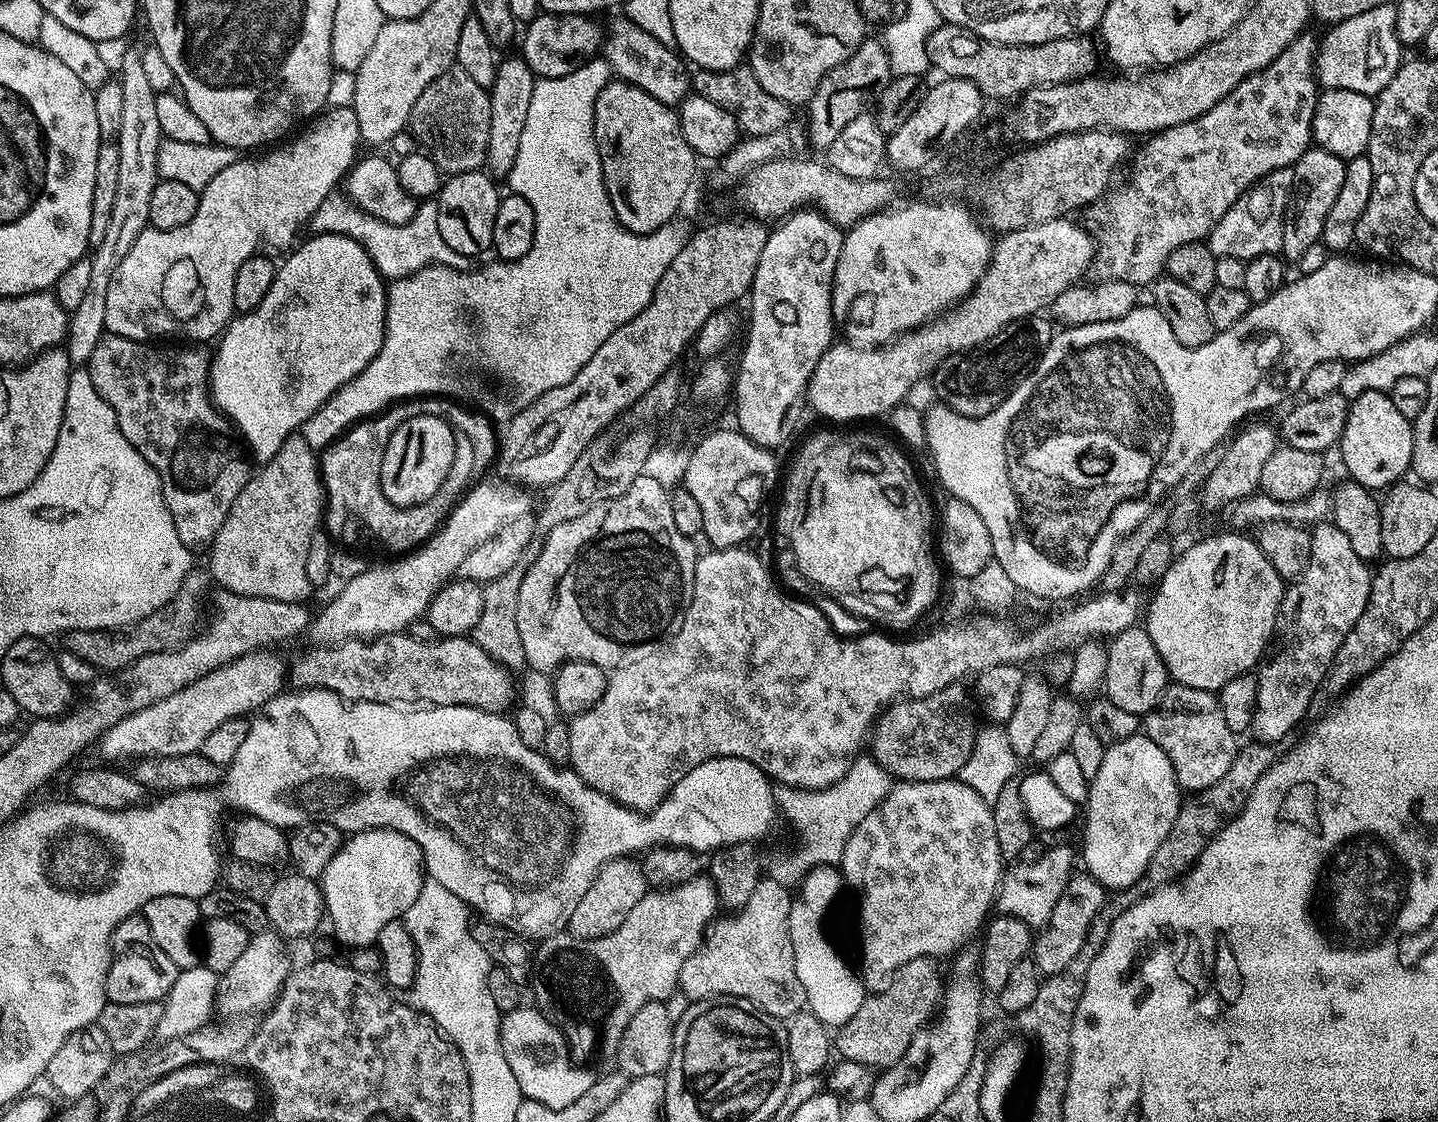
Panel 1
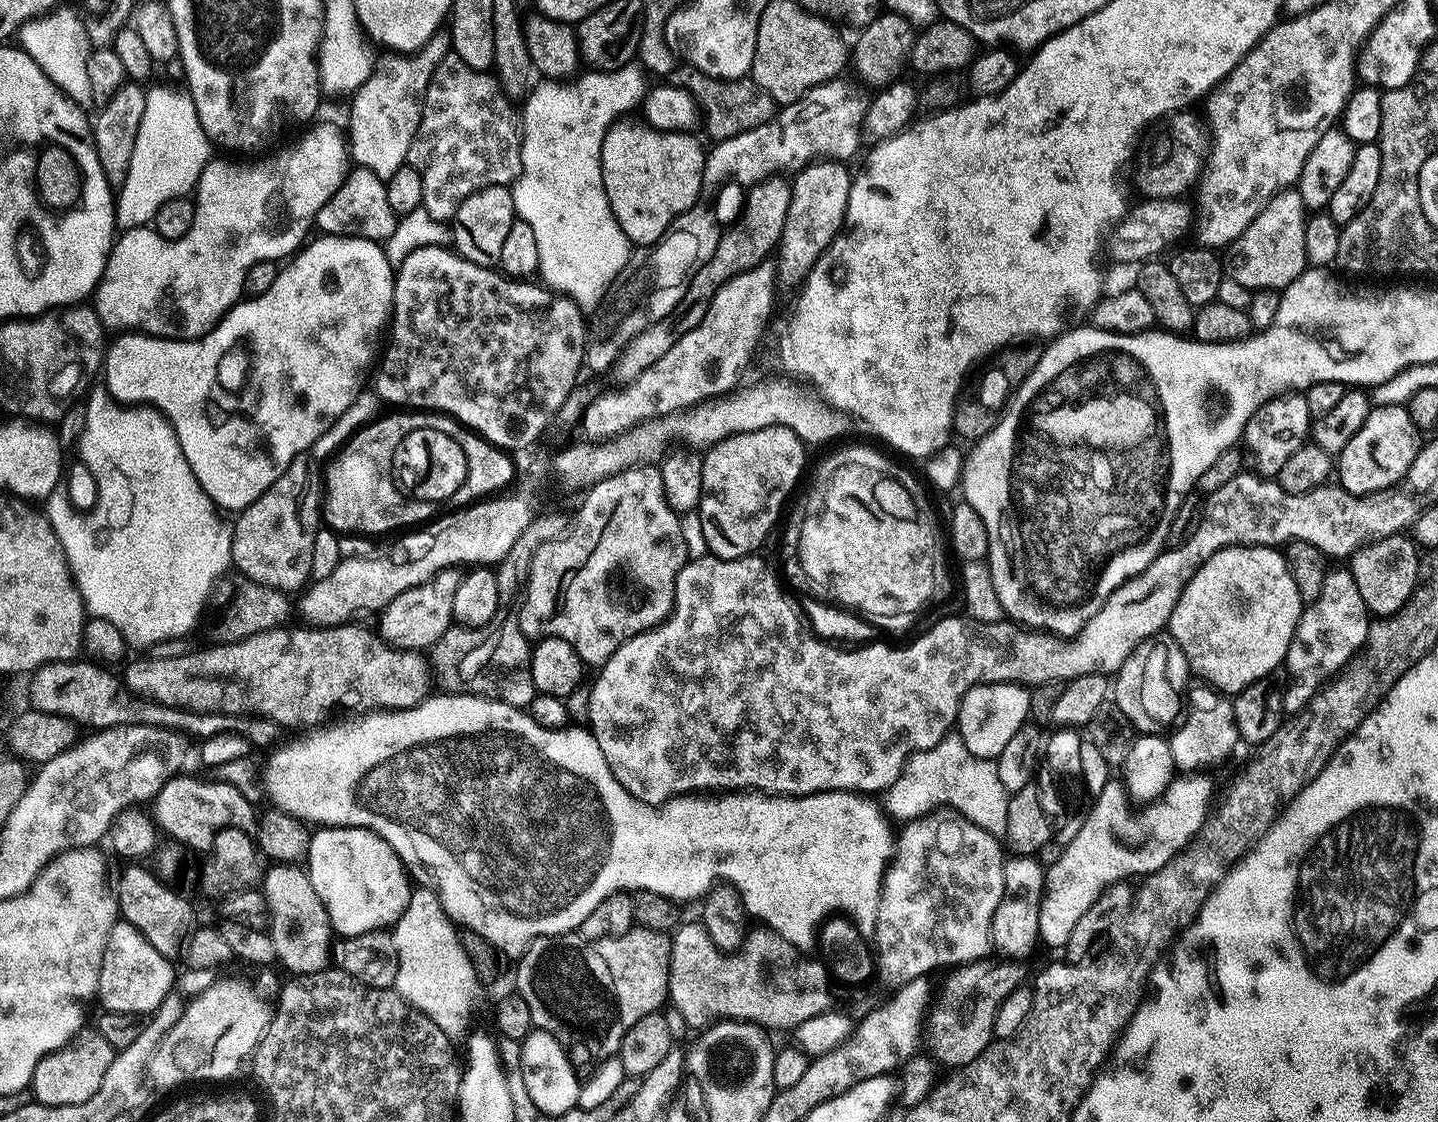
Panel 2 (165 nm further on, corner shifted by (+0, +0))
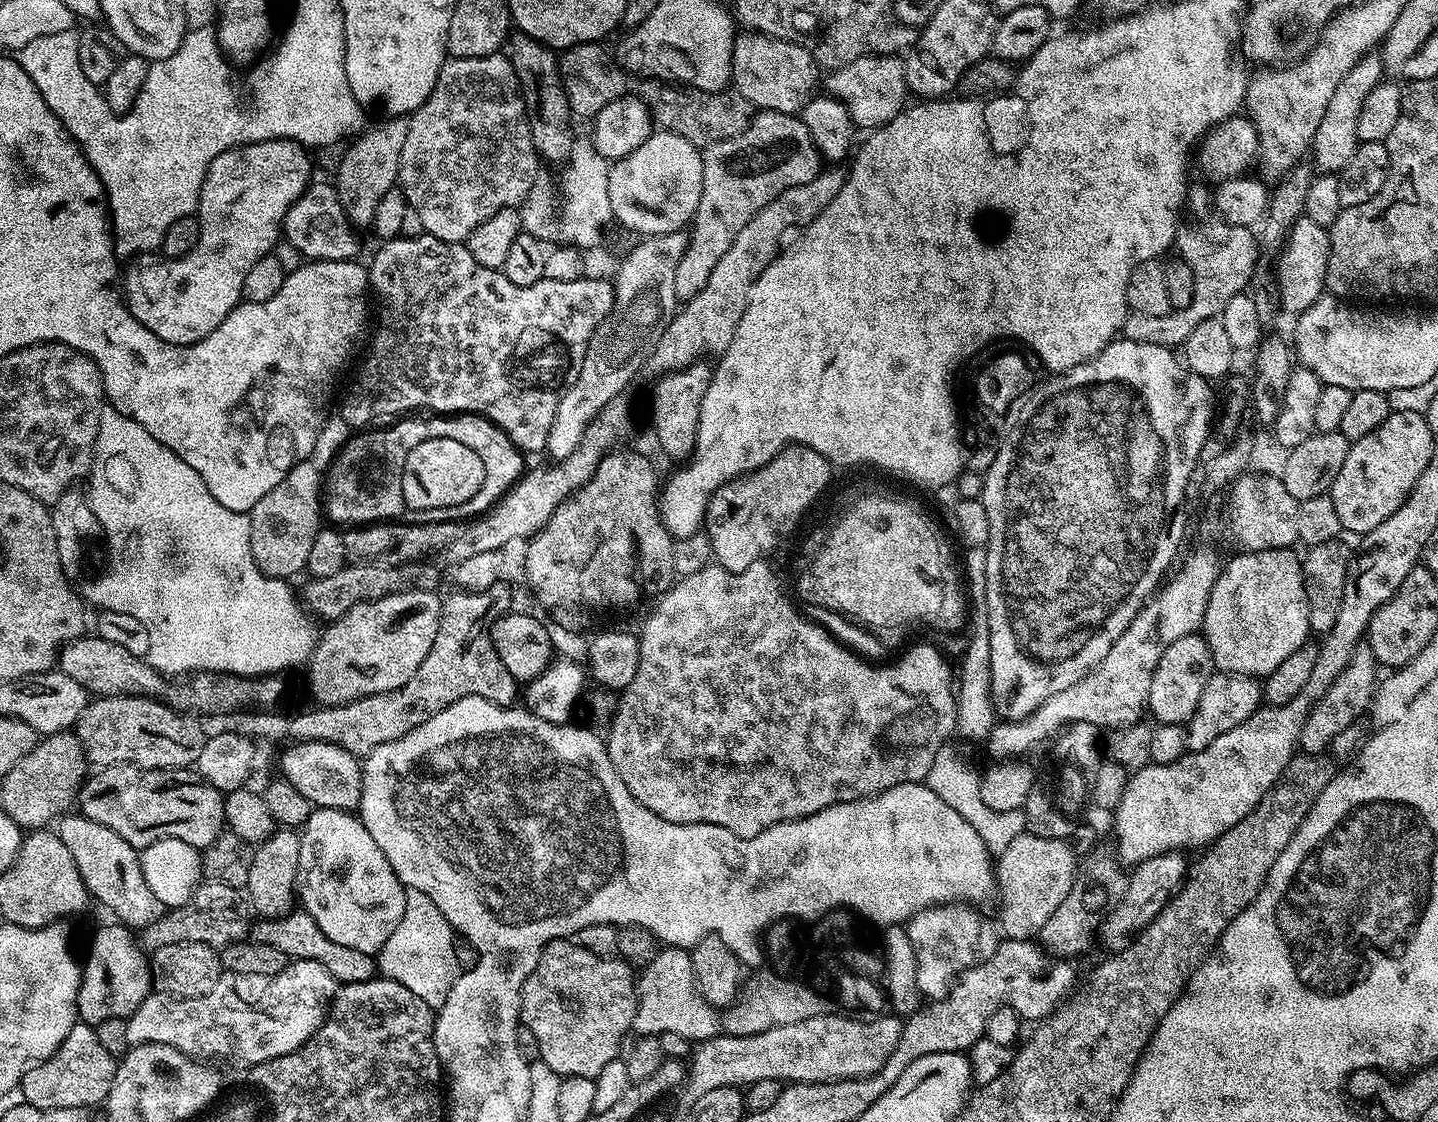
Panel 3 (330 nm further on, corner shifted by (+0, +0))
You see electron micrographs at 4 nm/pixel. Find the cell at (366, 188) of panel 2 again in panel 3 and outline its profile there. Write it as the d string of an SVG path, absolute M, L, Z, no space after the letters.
M309 183L308 189L290 206L284 219L283 239L288 239L289 246L301 252L309 261L350 260L359 257L360 244L352 237L353 229L335 187L331 183L316 183Z

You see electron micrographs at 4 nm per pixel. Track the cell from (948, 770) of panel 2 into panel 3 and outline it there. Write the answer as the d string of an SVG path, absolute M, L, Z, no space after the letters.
M952 747L941 748L934 758L926 777L927 786L930 790L934 790L934 794L938 794L951 809L957 810L958 814L961 814L962 818L965 818L966 822L974 827L974 830L977 830L978 836L982 838L983 844L987 846L991 855L999 856L1005 852L1014 838L1025 831L1027 824L1023 811L1021 809L993 811L986 806L981 796L981 773L974 768L973 764L964 755Z

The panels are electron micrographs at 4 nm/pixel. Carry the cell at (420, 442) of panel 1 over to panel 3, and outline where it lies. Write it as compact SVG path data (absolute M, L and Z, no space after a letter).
M433 438L426 442L418 442L414 450L406 458L406 466L400 474L400 490L405 505L416 508L430 508L433 505L458 504L465 497L479 497L482 492L482 456L477 449L466 446L457 440Z

